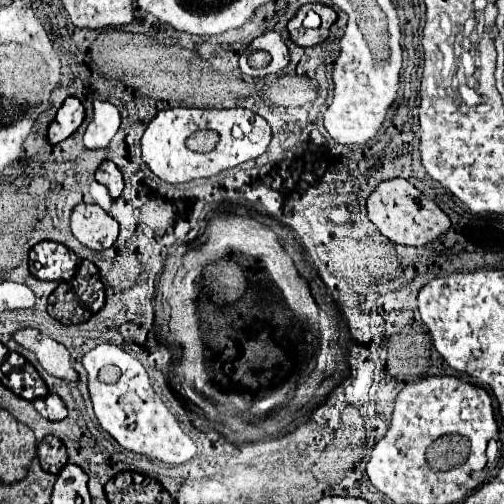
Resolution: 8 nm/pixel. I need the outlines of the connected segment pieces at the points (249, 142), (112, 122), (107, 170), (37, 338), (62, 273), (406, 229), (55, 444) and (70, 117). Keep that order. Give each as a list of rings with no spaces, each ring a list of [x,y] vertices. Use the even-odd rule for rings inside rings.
[[[168,108],[160,110],[148,128],[142,134],[140,148],[142,158],[148,164],[148,168],[164,182],[168,184],[184,184],[198,178],[212,178],[220,174],[222,170],[234,168],[246,160],[258,158],[268,150],[272,132],[268,122],[244,108],[230,108],[230,110],[218,110],[218,108]],[[196,130],[212,130],[220,136],[216,148],[208,154],[198,154],[186,148],[186,138]]]
[[[94,100],[94,116],[84,132],[84,146],[98,150],[106,148],[120,128],[120,112],[112,102]]]
[[[102,162],[100,168],[96,170],[96,180],[108,188],[108,192],[110,192],[112,198],[118,198],[122,194],[122,190],[124,190],[122,174],[116,168],[114,162]]]
[[[34,328],[18,330],[12,338],[20,346],[24,346],[26,350],[34,352],[38,362],[40,362],[40,366],[48,374],[52,374],[56,378],[62,378],[62,380],[68,380],[68,382],[76,382],[78,380],[78,374],[76,374],[76,370],[70,364],[70,352],[60,342],[40,334]]]
[[[40,242],[30,250],[30,272],[40,280],[70,282],[76,274],[76,254],[58,242]]]
[[[392,178],[378,184],[366,200],[366,210],[368,220],[380,230],[382,236],[386,236],[390,242],[404,246],[424,246],[450,228],[446,213],[404,178]]]
[[[46,436],[38,444],[38,458],[40,458],[42,468],[46,472],[50,472],[50,474],[58,474],[66,466],[66,462],[68,462],[66,448],[64,448],[64,444],[56,436]]]
[[[68,98],[58,110],[54,122],[48,128],[48,142],[58,144],[72,136],[84,120],[84,106],[78,98]]]

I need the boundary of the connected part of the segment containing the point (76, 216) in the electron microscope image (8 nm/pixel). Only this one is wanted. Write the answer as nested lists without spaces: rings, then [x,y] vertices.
[[[76,204],[70,214],[70,230],[92,250],[110,248],[118,238],[118,222],[96,204]]]

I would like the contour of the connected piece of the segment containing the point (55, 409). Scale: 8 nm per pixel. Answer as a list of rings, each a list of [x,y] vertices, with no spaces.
[[[48,394],[48,396],[44,396],[44,398],[34,400],[34,408],[38,410],[40,416],[44,416],[46,420],[52,420],[52,422],[64,420],[66,414],[68,414],[64,402],[62,402],[60,396],[56,396],[56,394]]]

